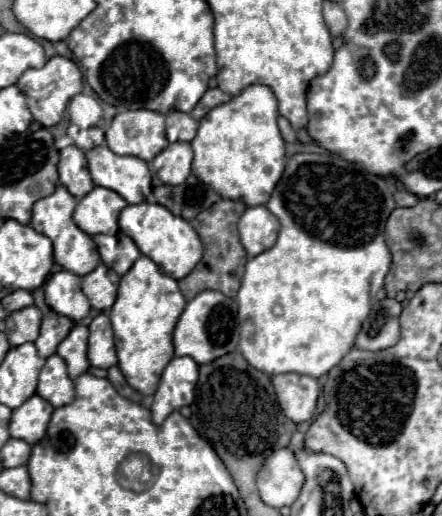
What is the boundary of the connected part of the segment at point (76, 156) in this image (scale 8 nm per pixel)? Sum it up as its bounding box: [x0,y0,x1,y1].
[58,145,94,199]

